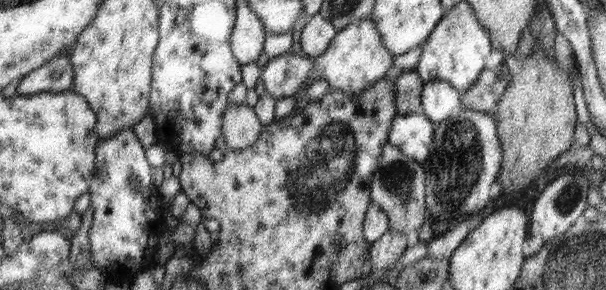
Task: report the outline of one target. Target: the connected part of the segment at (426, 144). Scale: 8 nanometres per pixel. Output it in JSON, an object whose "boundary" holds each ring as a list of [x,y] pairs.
{"boundary":[[[422,110],[414,114],[399,114],[392,123],[388,143],[398,146],[406,156],[424,164],[430,158],[436,139],[435,125]]]}

